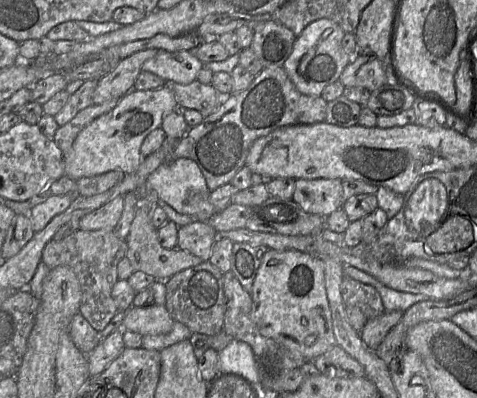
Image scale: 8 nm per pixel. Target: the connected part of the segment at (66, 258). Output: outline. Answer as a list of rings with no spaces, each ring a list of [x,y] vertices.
[[[78,229],[66,238],[50,240],[42,251],[42,262],[48,270],[68,266],[78,278],[81,288],[80,314],[97,332],[102,331],[118,312],[111,291],[118,281],[117,265],[126,256],[127,242],[109,230]]]

